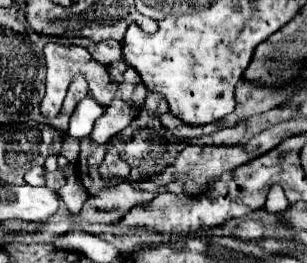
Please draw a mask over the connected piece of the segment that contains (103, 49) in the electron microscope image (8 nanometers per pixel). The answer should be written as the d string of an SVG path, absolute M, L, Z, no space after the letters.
M71 39L71 43L75 45L87 45L87 51L103 65L109 63L117 63L123 61L123 53L121 53L121 43L119 41L87 41L87 39Z

